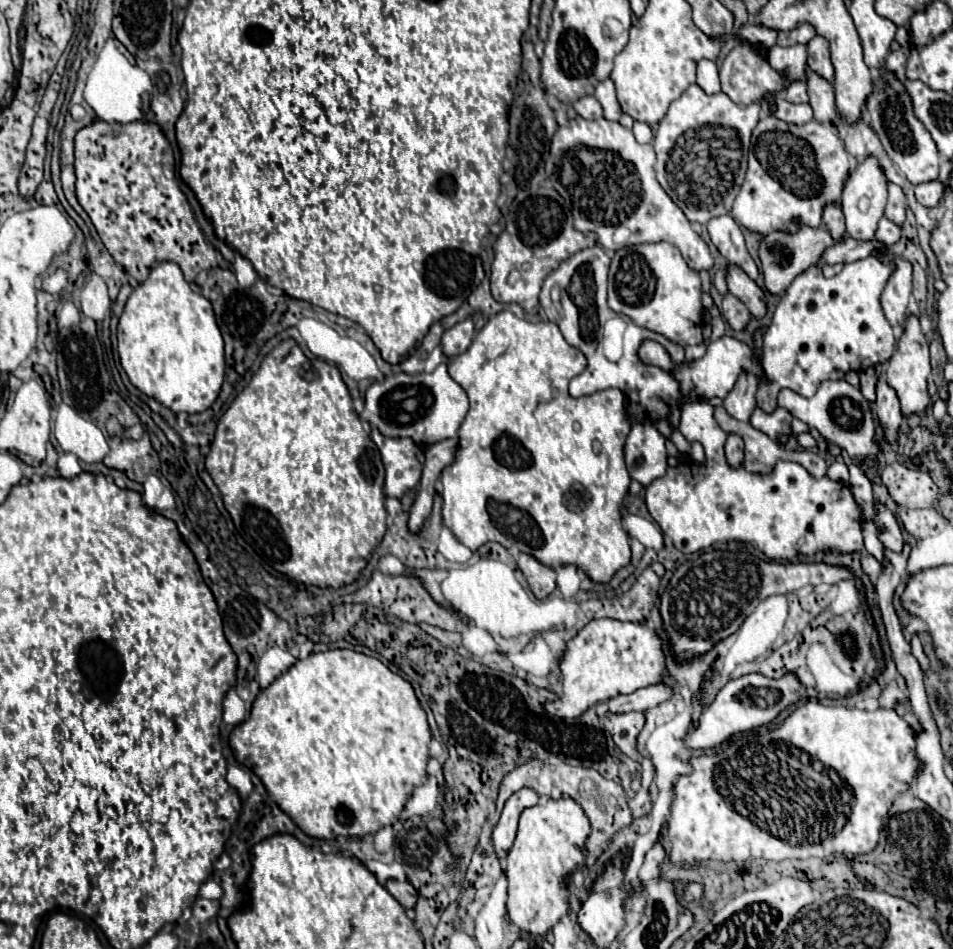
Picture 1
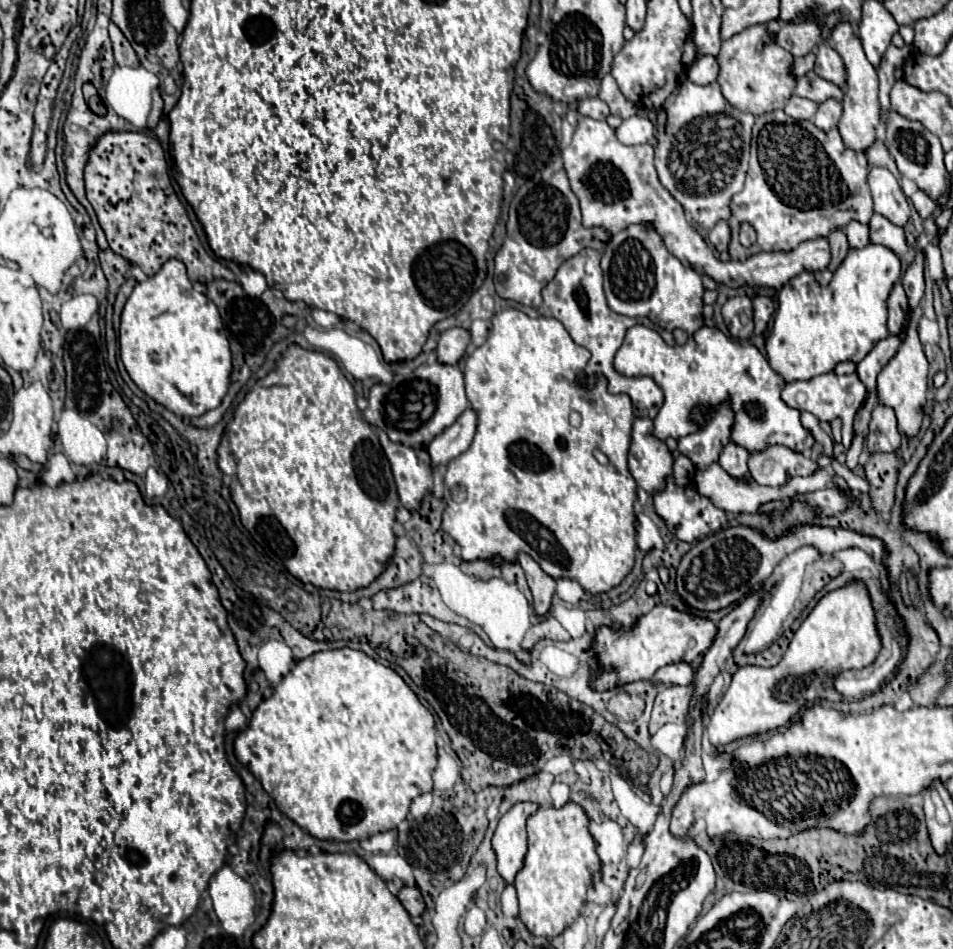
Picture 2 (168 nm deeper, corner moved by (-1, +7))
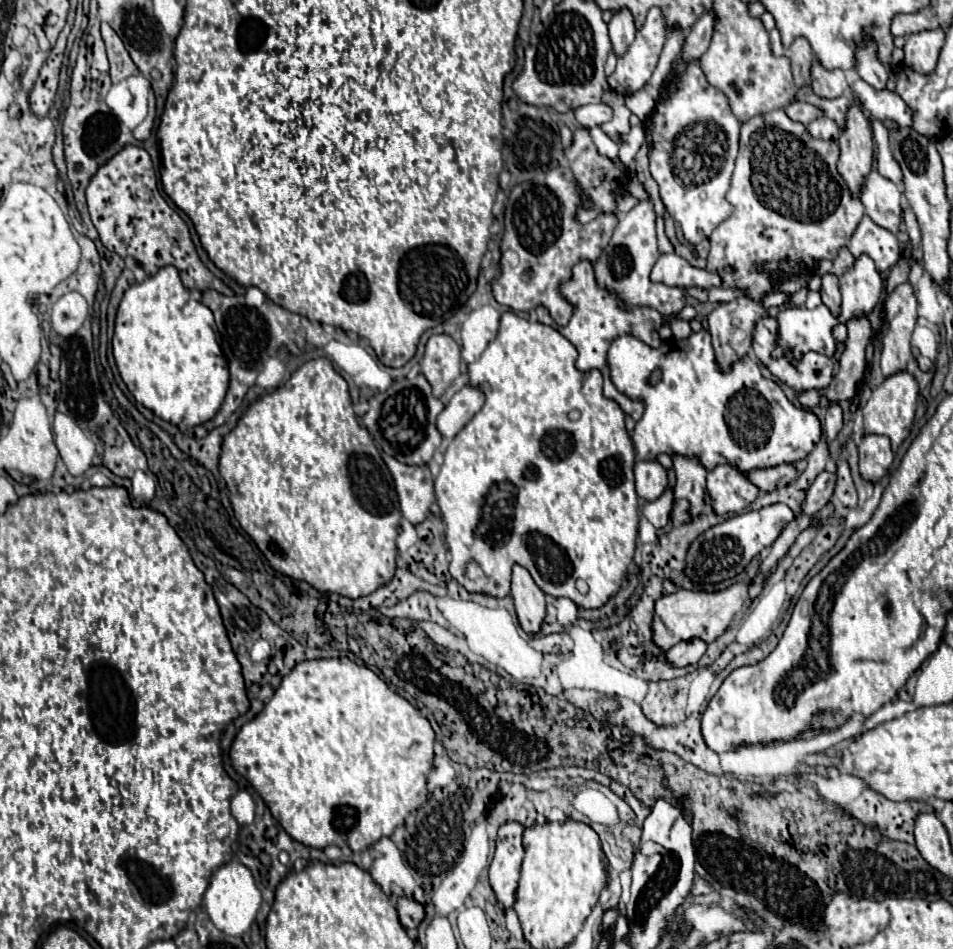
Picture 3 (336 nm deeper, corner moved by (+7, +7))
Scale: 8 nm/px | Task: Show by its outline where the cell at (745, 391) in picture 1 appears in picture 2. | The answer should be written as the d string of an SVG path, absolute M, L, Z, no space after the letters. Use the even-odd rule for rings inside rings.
M728 401L718 405L710 423L678 441L678 449L682 455L690 457L696 469L706 469L710 463L718 461L724 445L730 441L734 425L734 409Z

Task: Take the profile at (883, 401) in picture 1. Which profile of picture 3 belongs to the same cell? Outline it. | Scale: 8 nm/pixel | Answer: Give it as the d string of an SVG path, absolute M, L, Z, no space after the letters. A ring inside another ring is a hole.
M866 435L858 445L860 451L860 475L868 483L878 483L890 469L894 453L890 439L884 435Z

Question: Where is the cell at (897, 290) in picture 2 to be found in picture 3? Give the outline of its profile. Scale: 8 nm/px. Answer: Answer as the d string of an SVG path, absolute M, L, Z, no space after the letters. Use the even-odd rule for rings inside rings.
M910 283L898 285L884 299L886 319L882 325L880 341L882 341L882 375L894 375L904 371L910 361L910 337L916 325L916 295Z

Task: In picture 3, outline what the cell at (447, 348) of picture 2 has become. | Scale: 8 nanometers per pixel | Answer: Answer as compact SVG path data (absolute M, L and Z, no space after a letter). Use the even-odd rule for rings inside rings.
M432 335L420 363L420 373L432 385L434 397L442 397L460 375L460 347L450 335Z

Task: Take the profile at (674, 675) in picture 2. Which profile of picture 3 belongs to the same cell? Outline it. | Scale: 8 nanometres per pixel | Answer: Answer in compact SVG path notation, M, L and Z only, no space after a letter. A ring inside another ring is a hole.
M690 639L690 641L682 641L676 643L670 651L668 651L668 661L674 667L686 667L686 665L696 665L698 659L706 653L708 643L702 639Z

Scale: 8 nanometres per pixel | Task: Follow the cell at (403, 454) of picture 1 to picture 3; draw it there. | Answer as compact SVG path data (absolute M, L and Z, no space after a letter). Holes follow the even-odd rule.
M382 455L396 483L396 493L400 499L402 515L418 525L428 517L430 505L434 503L434 481L428 467L410 467L398 463L390 455Z

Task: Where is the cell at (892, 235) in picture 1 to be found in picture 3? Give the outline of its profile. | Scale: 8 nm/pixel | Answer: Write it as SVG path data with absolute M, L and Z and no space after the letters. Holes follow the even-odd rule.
M862 219L850 239L848 249L854 257L858 257L862 253L870 255L874 265L878 267L878 271L884 273L890 267L890 247L888 247L888 243L884 245L884 241L894 241L892 249L894 249L894 263L896 263L898 261L898 247L900 247L896 235L892 235L890 231L882 231L882 227L878 227L876 223L870 223L870 219Z

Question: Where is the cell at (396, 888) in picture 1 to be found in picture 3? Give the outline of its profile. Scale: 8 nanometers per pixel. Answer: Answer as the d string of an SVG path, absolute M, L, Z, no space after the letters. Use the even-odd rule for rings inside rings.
M400 897L398 899L398 915L400 915L400 923L404 925L404 929L418 929L418 925L424 921L424 907L408 897Z

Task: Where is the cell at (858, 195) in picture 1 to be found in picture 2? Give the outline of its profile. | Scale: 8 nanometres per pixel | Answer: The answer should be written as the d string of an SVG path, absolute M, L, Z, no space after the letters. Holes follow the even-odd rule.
M850 221L846 225L846 235L848 235L848 243L850 247L866 247L870 243L870 225L868 223L858 223L858 221Z

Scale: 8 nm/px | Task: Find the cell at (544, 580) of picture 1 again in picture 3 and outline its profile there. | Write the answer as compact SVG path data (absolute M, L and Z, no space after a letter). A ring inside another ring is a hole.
M514 565L514 569L512 569L510 595L514 599L514 607L516 607L520 627L528 635L536 635L544 623L544 617L546 617L544 593L534 583L530 573L520 565Z

